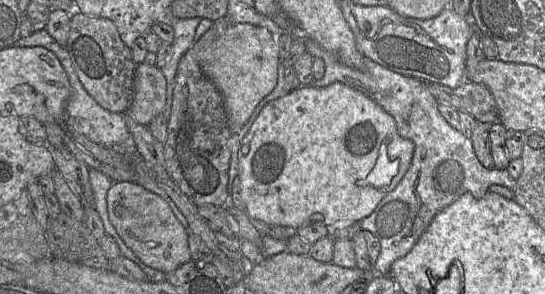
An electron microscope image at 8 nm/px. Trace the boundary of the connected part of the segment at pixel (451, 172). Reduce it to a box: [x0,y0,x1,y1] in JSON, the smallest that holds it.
[305,37,516,276]

